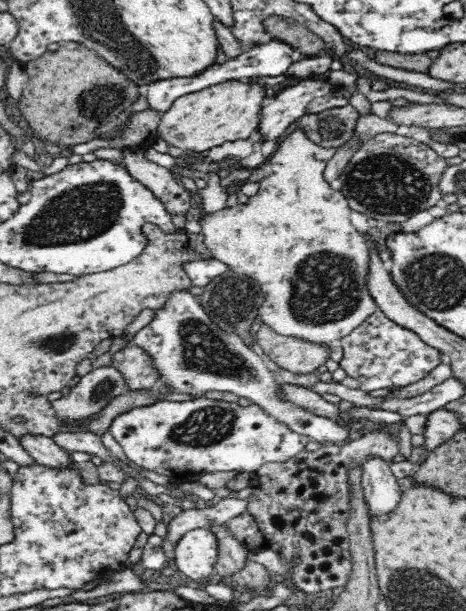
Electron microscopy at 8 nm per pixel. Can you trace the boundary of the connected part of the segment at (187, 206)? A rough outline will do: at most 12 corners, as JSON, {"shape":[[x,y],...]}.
{"shape":[[143,149],[123,150],[131,176],[172,216],[193,208],[190,193]]}

